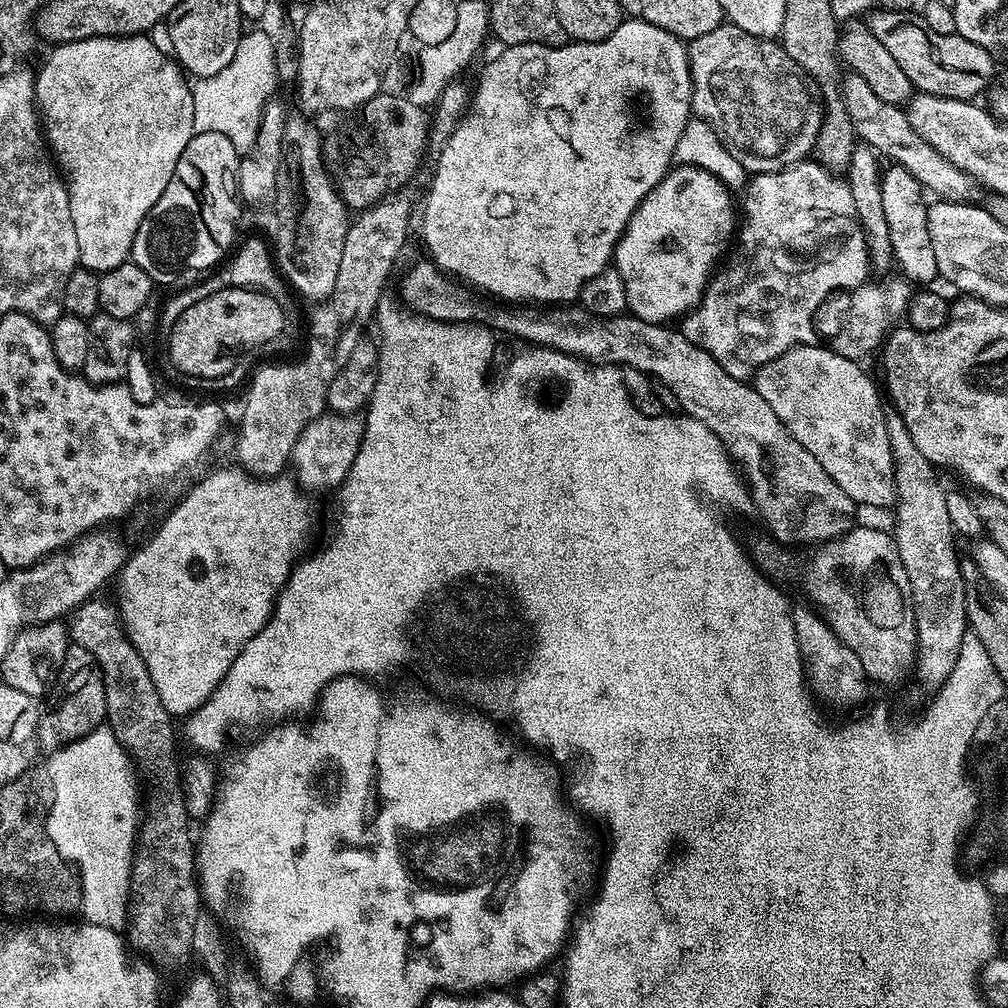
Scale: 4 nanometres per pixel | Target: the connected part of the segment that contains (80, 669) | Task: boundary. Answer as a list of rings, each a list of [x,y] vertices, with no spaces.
[[[69,643],[66,658],[62,662],[60,673],[56,676],[51,696],[52,705],[49,708],[47,705],[46,711],[41,715],[36,735],[39,747],[43,751],[45,748],[45,753],[51,754],[56,749],[90,734],[105,723],[108,711],[106,710],[106,690],[102,682],[102,670],[94,654],[90,654],[88,648]]]

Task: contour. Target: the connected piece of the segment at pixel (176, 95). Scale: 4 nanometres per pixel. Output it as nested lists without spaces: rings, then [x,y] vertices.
[[[144,34],[71,40],[65,44],[55,45],[51,51],[52,53],[45,58],[40,72],[38,68],[35,73],[38,117],[43,135],[46,137],[47,147],[58,165],[59,171],[66,177],[68,197],[70,198],[70,218],[74,218],[74,234],[78,234],[79,267],[103,274],[114,270],[114,266],[125,263],[131,257],[132,243],[138,234],[138,226],[142,226],[142,218],[146,218],[146,214],[154,206],[154,202],[158,202],[158,198],[162,198],[162,190],[166,190],[170,178],[174,178],[174,170],[178,166],[178,158],[182,158],[182,150],[186,150],[186,146],[196,135],[192,89],[179,63],[175,59],[159,53],[154,43]]]

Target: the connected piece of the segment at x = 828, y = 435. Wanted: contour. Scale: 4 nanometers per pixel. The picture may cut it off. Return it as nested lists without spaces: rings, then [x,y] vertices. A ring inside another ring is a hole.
[[[823,343],[798,344],[758,369],[754,387],[785,424],[786,430],[822,464],[854,503],[891,509],[897,503],[897,494],[894,458],[884,421],[885,405],[880,404],[882,392],[878,384],[876,389],[875,382],[860,367],[857,361],[842,358],[842,354]]]

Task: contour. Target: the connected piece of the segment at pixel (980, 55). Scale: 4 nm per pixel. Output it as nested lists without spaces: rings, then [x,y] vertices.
[[[877,7],[867,13],[866,23],[874,38],[890,50],[891,56],[902,66],[917,93],[925,92],[942,98],[975,101],[976,95],[987,86],[996,72],[997,61],[982,46],[962,38],[959,34],[943,36],[930,30],[915,11],[899,12]]]

